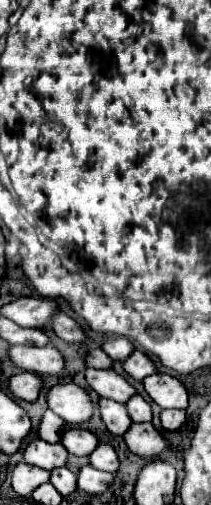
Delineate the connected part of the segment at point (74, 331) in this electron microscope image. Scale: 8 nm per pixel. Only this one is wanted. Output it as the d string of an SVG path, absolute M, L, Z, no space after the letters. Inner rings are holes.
M59 312L59 314L53 314L51 318L51 328L53 332L65 340L65 342L83 342L85 340L85 334L83 330L77 326L77 322L73 318L69 318L67 314Z

